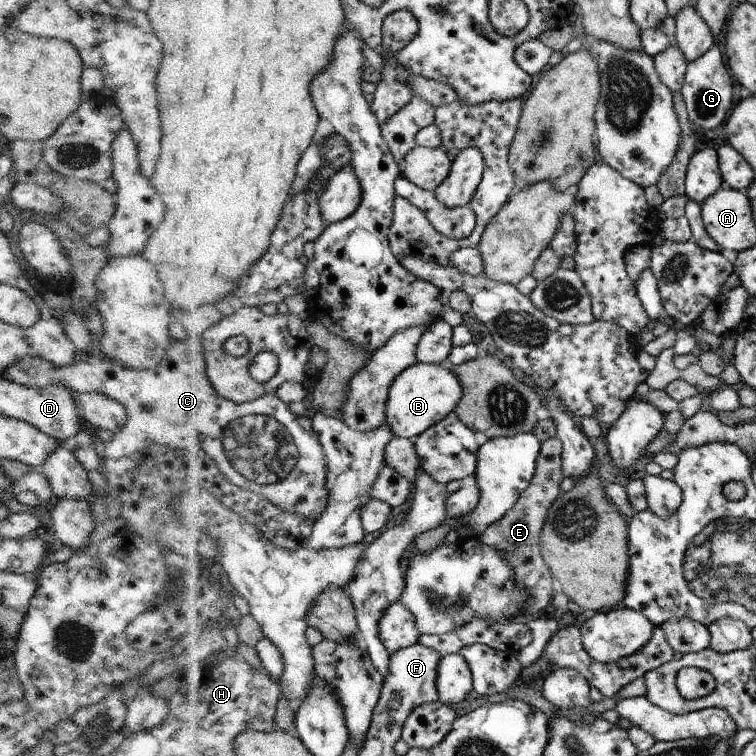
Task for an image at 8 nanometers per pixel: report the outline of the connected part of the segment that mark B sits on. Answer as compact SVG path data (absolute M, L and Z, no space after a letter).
M416 364L408 368L392 386L387 422L394 429L395 436L417 439L443 419L447 419L458 407L460 400L463 400L463 393L462 382L443 365Z

